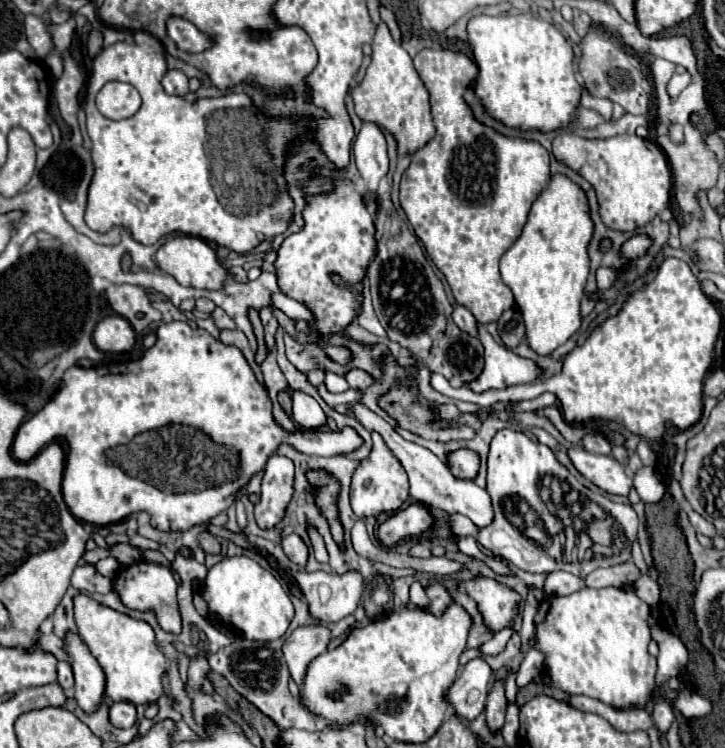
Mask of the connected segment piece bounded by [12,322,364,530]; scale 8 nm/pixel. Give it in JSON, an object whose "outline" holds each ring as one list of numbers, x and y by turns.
{"outline":[[170,322,170,324,160,324,156,328,156,344,144,352,144,356,132,364,120,364,120,366,100,366,100,368,80,368,80,366,72,366,64,372,62,378,62,386,58,390,58,394,42,408,38,410,34,416,30,416,16,432,14,444,12,444,12,452,14,458,18,460,30,460,38,450,42,450,42,444,49,441,62,440,64,446,68,446,68,454,66,454,66,466,64,466,64,474,62,478,62,495,66,506,70,508,70,512,74,512,74,516,78,516,78,520,82,522,90,522,90,524,98,524,98,526,106,526,106,524,114,524,120,522,122,518,146,510,152,518,154,518,154,528,158,530,188,530,196,524,208,522,214,516,218,516,220,512,224,512,232,502,236,492,250,482,250,478,254,474,258,474,260,470,264,470,266,460,276,454,278,446,284,442,292,448,296,448,298,452,304,454,316,454,316,456,340,456,340,454,350,454,354,450,358,450,364,440,360,438,360,434,346,426,342,430,296,430,296,432,288,432,284,430,272,414,272,402,268,398,268,388,264,384,260,384,248,364,248,360,244,358,242,350,236,346,226,346,222,340,216,340,214,336,210,336,206,330,202,328,190,328,186,322]]}

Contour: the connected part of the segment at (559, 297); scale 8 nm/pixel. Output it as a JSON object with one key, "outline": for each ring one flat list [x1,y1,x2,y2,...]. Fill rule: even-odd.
{"outline":[[554,174,548,186,532,202,520,238,504,252,500,260,502,280,512,290,516,306,522,310,526,322,526,342,538,354,552,354,560,344,564,344,572,334,580,330,580,300,584,296,584,286,590,272,588,244,592,240,592,234,594,234,594,222,590,218,586,192,568,176]]}

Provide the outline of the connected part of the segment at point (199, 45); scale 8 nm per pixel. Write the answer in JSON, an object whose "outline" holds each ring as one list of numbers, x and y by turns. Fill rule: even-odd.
{"outline":[[170,16,166,20,166,26,170,30,172,40,178,44,178,48,188,52,204,52,212,45,212,36,198,30,190,20,184,20,180,16]]}

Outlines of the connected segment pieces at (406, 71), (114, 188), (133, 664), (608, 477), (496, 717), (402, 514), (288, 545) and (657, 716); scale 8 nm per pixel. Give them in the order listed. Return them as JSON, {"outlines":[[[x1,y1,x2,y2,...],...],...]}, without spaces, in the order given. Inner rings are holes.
{"outlines":[[[380,22,372,40,372,62,366,70,364,80,352,90,354,110,364,122,376,122,394,134,398,150,416,152,434,134,434,122,430,112,430,94,414,70,410,54,394,42,386,22]],[[136,34,134,44,116,42,112,46,106,46,94,58,92,76,86,88,86,104,84,104,86,130,92,140,94,176,88,188,88,204,86,204,84,220,88,228,102,234,112,230,114,226,124,228,140,244,156,244,166,234,182,232,182,234,204,238,206,242,216,242,234,252,248,254,262,240,272,240,274,236,282,234,286,226,292,224,294,202,286,184,283,184,282,192,278,192,276,178,284,170,290,146,296,140,304,138,304,126,294,122,294,119,272,118,272,116,260,114,246,92,229,92,220,98,196,100,196,102,188,102,182,96,166,94,160,84,166,72,166,60,164,60,164,54,150,50,150,44,160,44,160,42,148,34],[110,80,128,82,140,92,142,106,132,118,110,120,110,118,104,118,96,108,96,102,94,102,96,94]],[[76,594,72,602,76,606,74,620,78,636,106,674,108,698,112,702,132,702,134,706,156,702,164,694,162,680,166,674,166,656,156,644,156,634,152,626,144,620,136,620,128,614,102,606,88,594]],[[572,446,568,450,568,456,570,456,572,464,576,466,576,470,584,478,594,482,598,488,602,488,610,494,628,496,632,480,626,476,624,466,616,458,586,452,582,446]],[[494,680,492,688,488,692,488,700,486,700,486,720,488,726,492,730,502,728,504,724,504,714,506,714,506,696,504,696,504,682,502,680]],[[412,504,404,510,400,510,398,514,394,514,392,518,388,518,384,524,380,524,378,540,382,546,392,548,396,542,400,542,408,536,410,538,420,536,430,526,432,526,432,518,428,516,428,512,422,506]],[[290,534,290,536,282,538,280,546,282,546,284,554,286,554,294,564,298,564,298,566,304,566,304,564,306,564,308,548,306,548,306,544,302,542,302,538,298,538,296,534]],[[656,700,654,708,652,708,652,718,654,718,658,730,666,732,670,728,672,720,674,720,674,712,672,712,672,708,664,700]]]}

